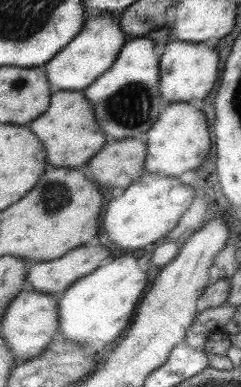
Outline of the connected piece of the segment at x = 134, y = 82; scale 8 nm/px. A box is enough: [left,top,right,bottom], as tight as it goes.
[84,37,169,143]

